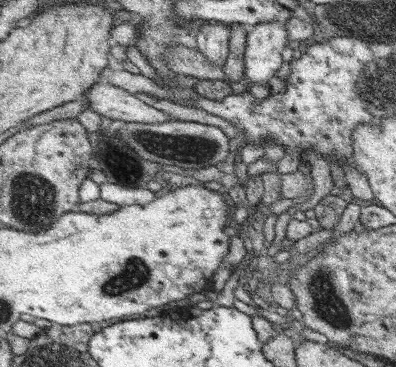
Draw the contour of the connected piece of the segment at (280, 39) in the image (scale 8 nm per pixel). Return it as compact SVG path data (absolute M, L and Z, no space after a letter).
M287 21L266 22L251 28L244 57L244 82L264 85L284 63L282 53L289 41Z

